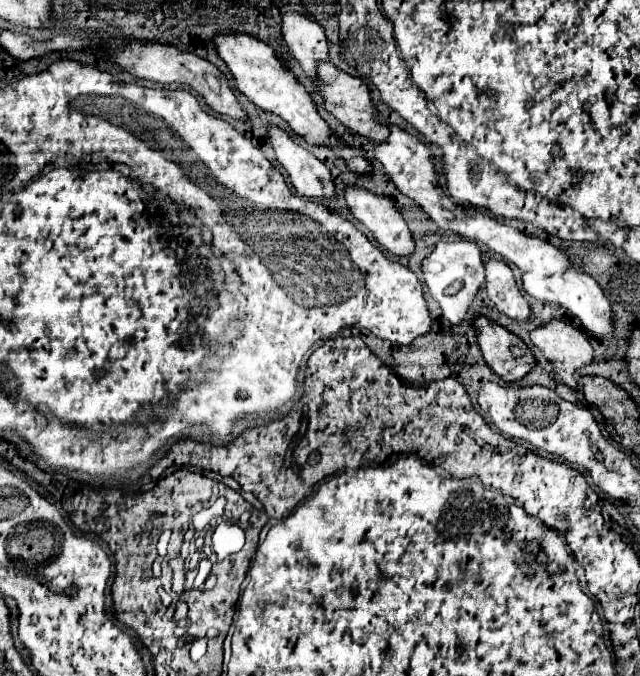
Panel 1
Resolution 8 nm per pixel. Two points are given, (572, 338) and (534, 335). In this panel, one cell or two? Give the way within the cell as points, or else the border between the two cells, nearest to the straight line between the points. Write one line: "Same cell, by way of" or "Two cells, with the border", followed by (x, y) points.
Same cell, by way of (553, 335)

